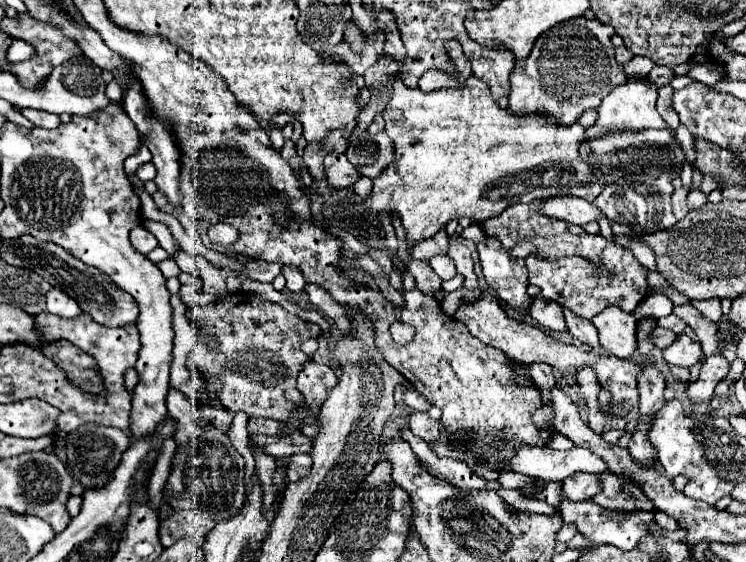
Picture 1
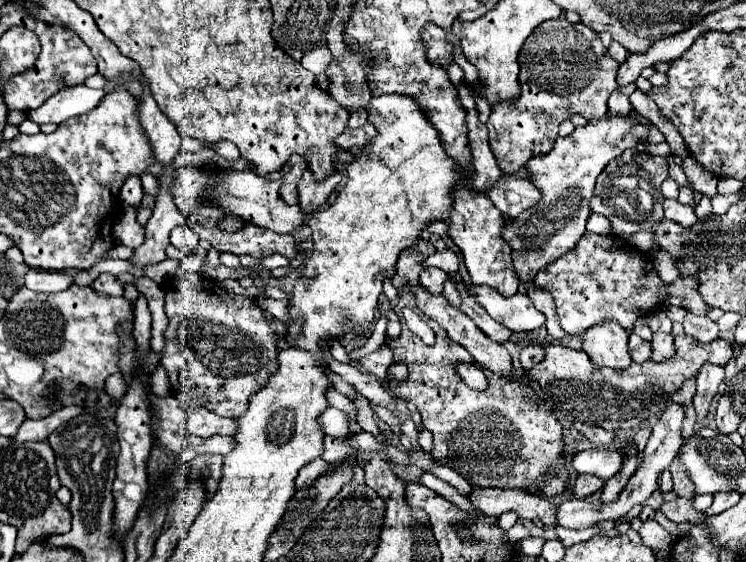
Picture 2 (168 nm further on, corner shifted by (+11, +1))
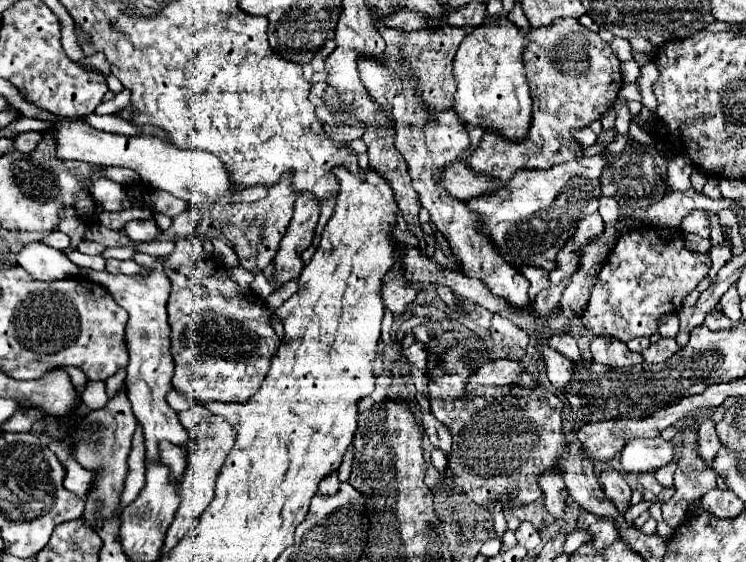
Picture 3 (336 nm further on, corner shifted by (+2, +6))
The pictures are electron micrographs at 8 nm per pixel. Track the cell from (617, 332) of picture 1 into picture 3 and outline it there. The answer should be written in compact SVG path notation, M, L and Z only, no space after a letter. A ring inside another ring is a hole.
M596 336L590 344L590 352L594 362L610 366L610 368L628 368L628 366L644 362L642 354L632 352L626 346L626 342L612 336Z

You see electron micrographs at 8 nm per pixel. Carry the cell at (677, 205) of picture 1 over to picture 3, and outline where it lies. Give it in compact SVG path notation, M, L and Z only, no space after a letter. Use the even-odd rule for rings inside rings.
M694 210L682 220L682 232L694 232L702 238L710 238L710 222L704 210Z

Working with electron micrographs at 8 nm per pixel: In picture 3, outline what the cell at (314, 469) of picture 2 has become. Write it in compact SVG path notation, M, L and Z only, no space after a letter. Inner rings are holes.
M334 472L334 474L328 474L324 480L322 480L322 484L318 486L320 490L320 494L336 494L338 490L340 490L340 480L338 480L338 472Z

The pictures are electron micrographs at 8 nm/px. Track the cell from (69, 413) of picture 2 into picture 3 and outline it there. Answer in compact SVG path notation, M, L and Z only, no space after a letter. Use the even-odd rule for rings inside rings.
M88 382L82 394L82 410L100 410L108 402L106 384L104 382Z

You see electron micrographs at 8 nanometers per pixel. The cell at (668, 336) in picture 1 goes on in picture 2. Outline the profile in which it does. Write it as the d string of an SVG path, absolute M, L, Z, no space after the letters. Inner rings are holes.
M633 333L633 335L629 335L629 353L631 353L635 363L647 361L649 355L651 355L651 343L643 341L639 335Z

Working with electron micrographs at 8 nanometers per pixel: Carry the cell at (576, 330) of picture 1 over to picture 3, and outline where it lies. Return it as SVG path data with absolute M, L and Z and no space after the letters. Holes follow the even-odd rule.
M522 266L520 270L530 280L530 287L528 289L530 301L535 299L535 294L550 286L550 276L548 276L548 272L544 268L538 268L538 266Z

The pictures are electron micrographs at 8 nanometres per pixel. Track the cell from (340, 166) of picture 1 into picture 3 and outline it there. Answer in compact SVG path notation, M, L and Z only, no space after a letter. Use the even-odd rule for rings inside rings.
M302 192L294 204L294 216L290 220L290 226L280 240L278 256L274 258L276 264L276 276L274 284L276 288L288 282L290 278L298 276L304 268L304 262L300 260L302 252L310 246L314 228L320 218L320 206L322 200L312 192Z

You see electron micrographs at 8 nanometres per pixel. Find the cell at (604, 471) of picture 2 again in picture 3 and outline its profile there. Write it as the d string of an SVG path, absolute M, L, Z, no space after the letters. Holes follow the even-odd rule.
M636 438L628 440L620 452L620 464L626 472L650 472L666 466L672 460L672 444L662 438Z

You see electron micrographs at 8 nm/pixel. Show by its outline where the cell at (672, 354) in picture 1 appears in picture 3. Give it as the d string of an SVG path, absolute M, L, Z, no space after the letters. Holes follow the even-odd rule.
M660 338L642 356L644 356L644 360L648 364L658 364L658 362L664 362L670 356L674 356L678 350L680 350L680 346L678 346L678 342L674 338Z

